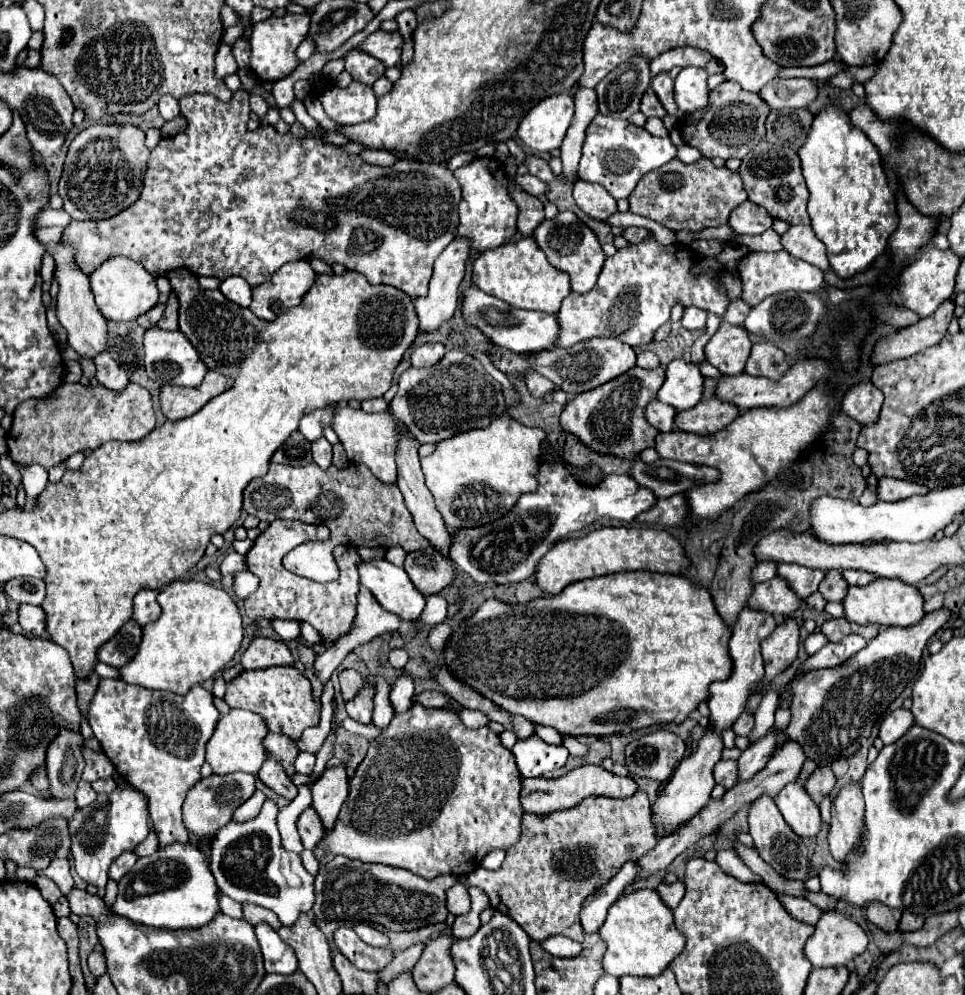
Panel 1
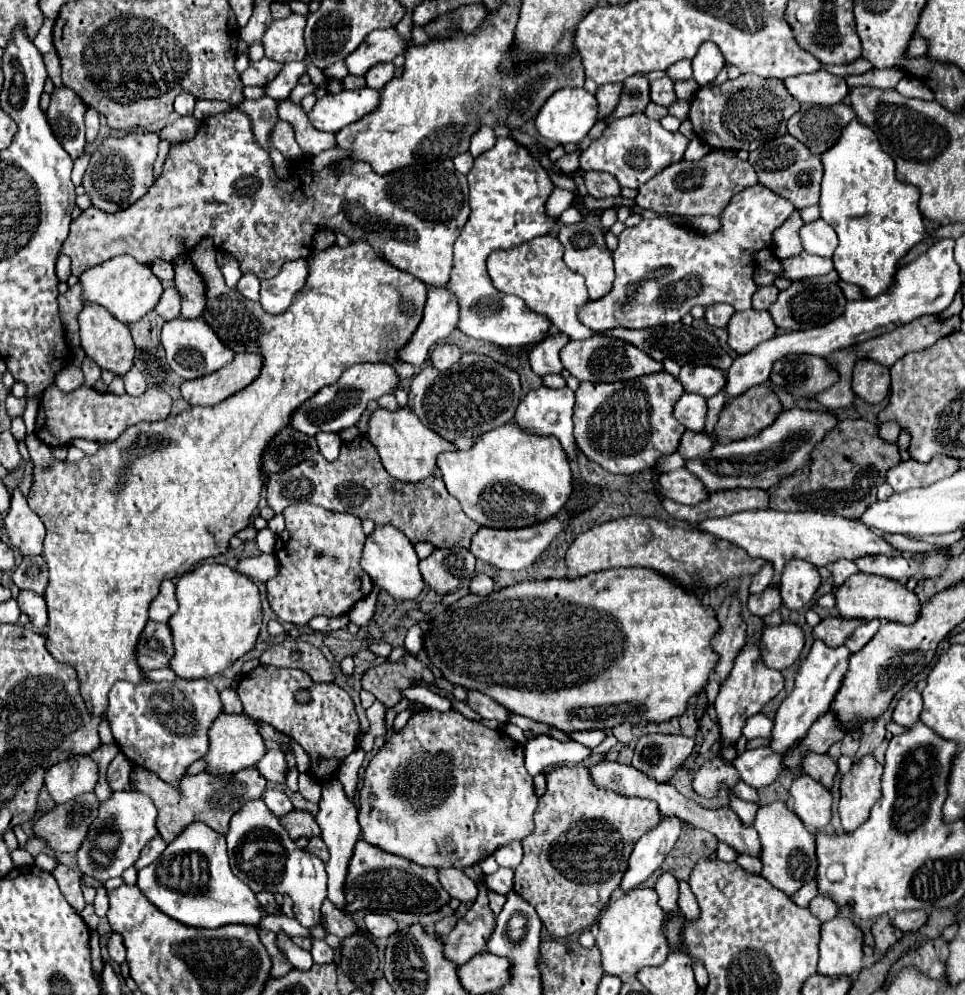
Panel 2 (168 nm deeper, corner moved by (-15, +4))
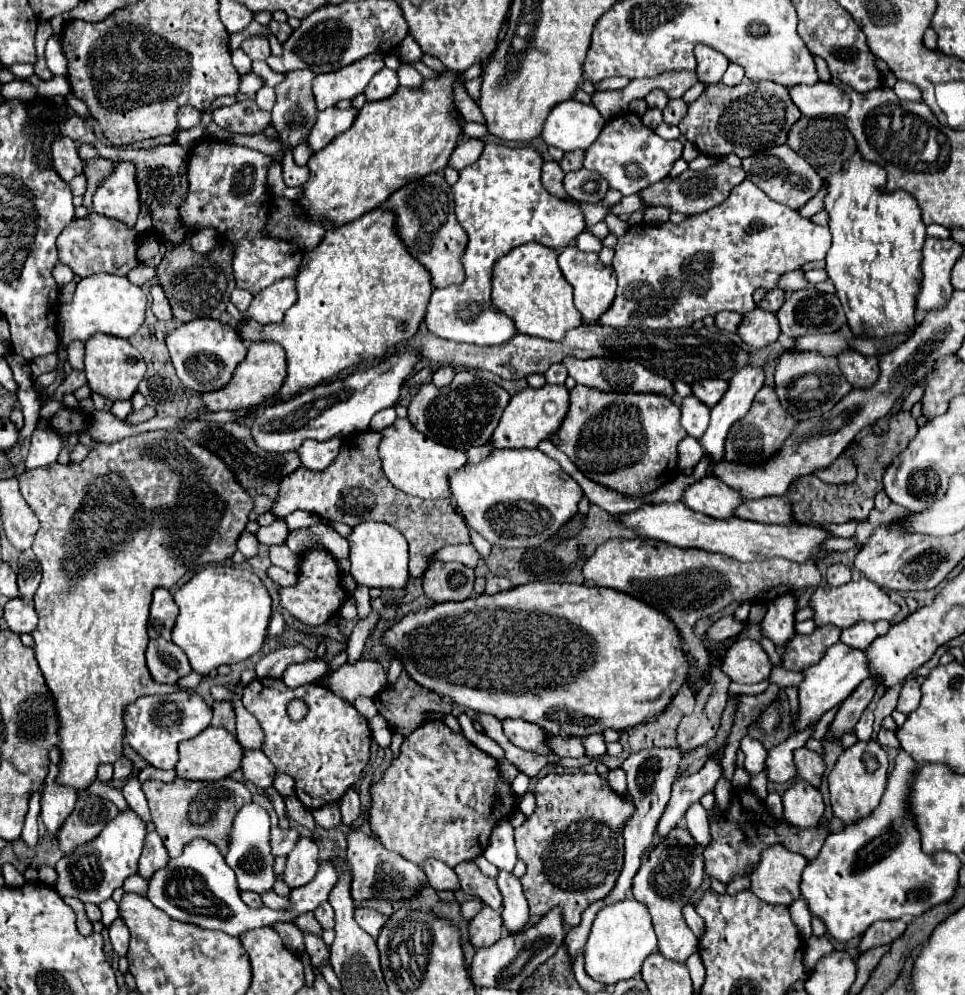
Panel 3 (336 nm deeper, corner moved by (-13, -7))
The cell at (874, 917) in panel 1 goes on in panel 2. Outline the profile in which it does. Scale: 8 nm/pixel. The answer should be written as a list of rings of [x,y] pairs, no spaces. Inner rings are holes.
[[[890,915],[878,917],[874,927],[872,927],[872,933],[874,933],[874,939],[876,939],[876,947],[880,951],[886,951],[890,945],[894,945],[904,935],[898,927],[892,927],[892,917]]]

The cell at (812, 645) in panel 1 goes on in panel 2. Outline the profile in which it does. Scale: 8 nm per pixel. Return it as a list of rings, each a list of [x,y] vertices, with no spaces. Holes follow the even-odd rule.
[[[820,639],[814,641],[808,657],[804,659],[804,663],[800,665],[800,671],[796,675],[796,685],[794,685],[794,691],[782,701],[782,705],[778,707],[776,711],[776,717],[774,717],[774,729],[772,729],[772,735],[770,735],[770,745],[774,751],[778,751],[780,755],[786,755],[786,751],[798,741],[802,739],[810,725],[828,711],[830,707],[830,701],[832,697],[836,695],[836,691],[840,689],[840,683],[842,683],[842,677],[844,677],[844,671],[848,667],[848,655],[850,651],[842,645],[842,647],[836,647],[836,649],[830,649],[828,645],[820,643]]]

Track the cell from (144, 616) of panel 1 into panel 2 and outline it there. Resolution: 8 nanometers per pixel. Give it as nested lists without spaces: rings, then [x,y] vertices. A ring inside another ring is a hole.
[[[164,581],[160,585],[160,593],[150,603],[148,611],[150,611],[150,619],[152,621],[160,621],[160,623],[166,623],[178,611],[178,601],[176,601],[176,593],[174,593],[174,583],[172,581]]]

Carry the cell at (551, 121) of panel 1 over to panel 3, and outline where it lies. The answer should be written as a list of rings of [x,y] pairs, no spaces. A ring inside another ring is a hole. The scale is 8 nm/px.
[[[566,100],[554,106],[544,122],[542,138],[564,152],[588,148],[602,132],[606,120],[592,104]]]

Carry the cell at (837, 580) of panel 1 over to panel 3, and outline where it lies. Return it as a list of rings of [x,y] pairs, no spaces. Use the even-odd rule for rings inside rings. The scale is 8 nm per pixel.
[[[832,564],[828,568],[826,578],[828,578],[830,586],[842,586],[842,584],[852,580],[852,572],[850,572],[850,568],[846,564]]]

